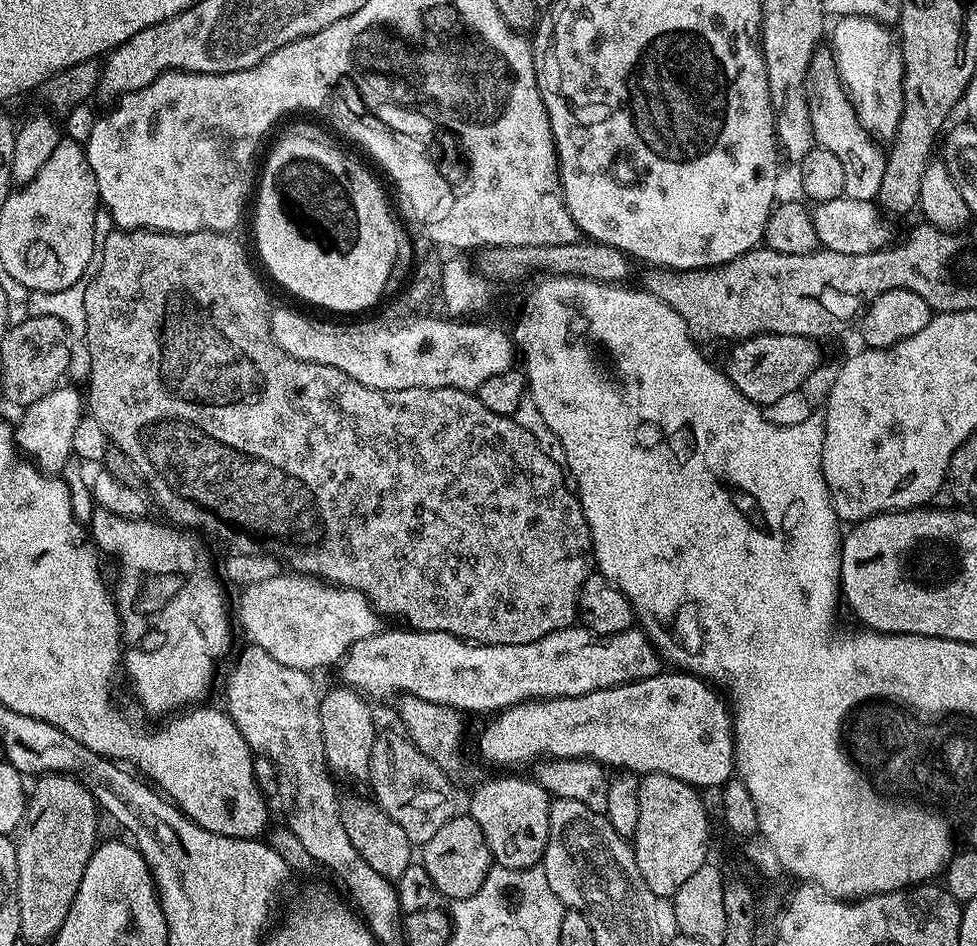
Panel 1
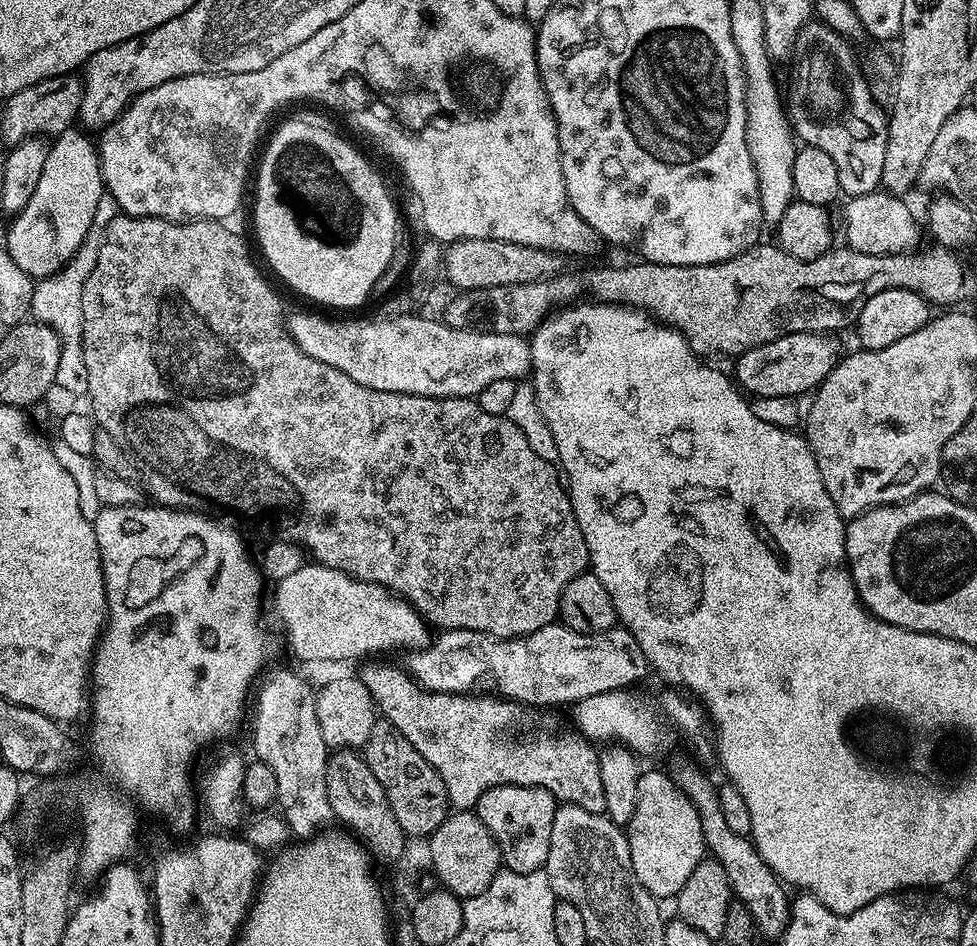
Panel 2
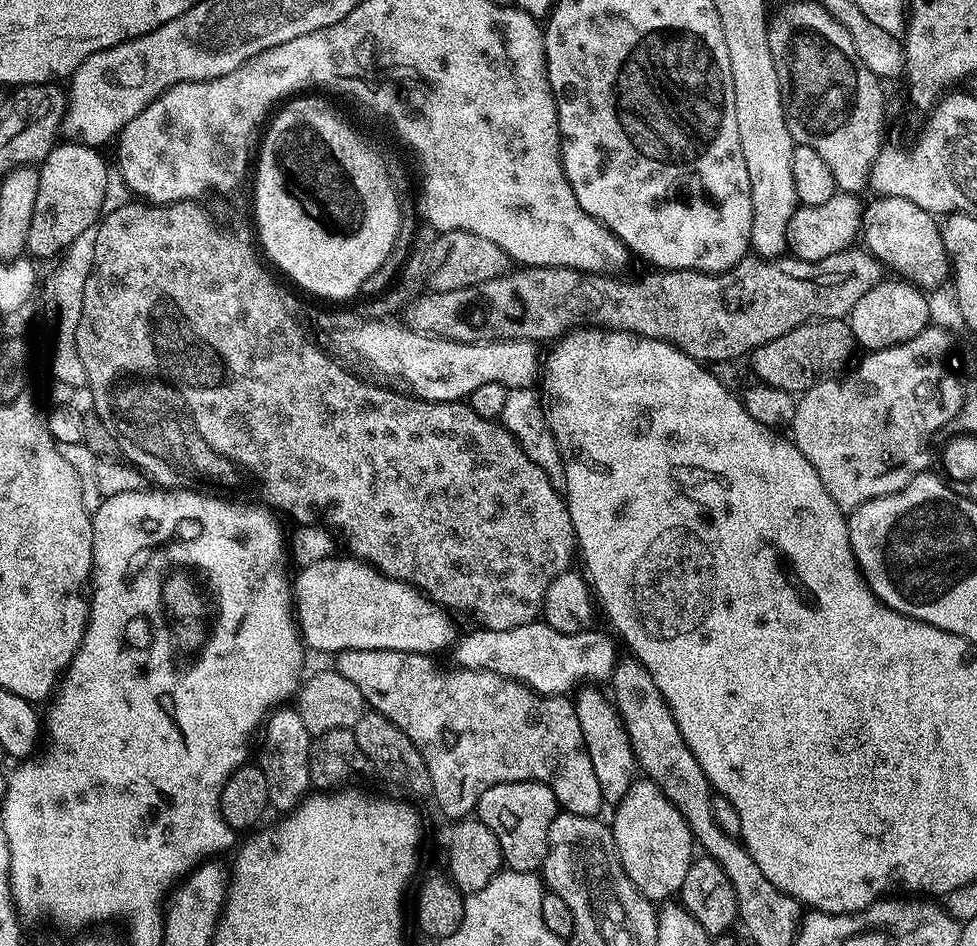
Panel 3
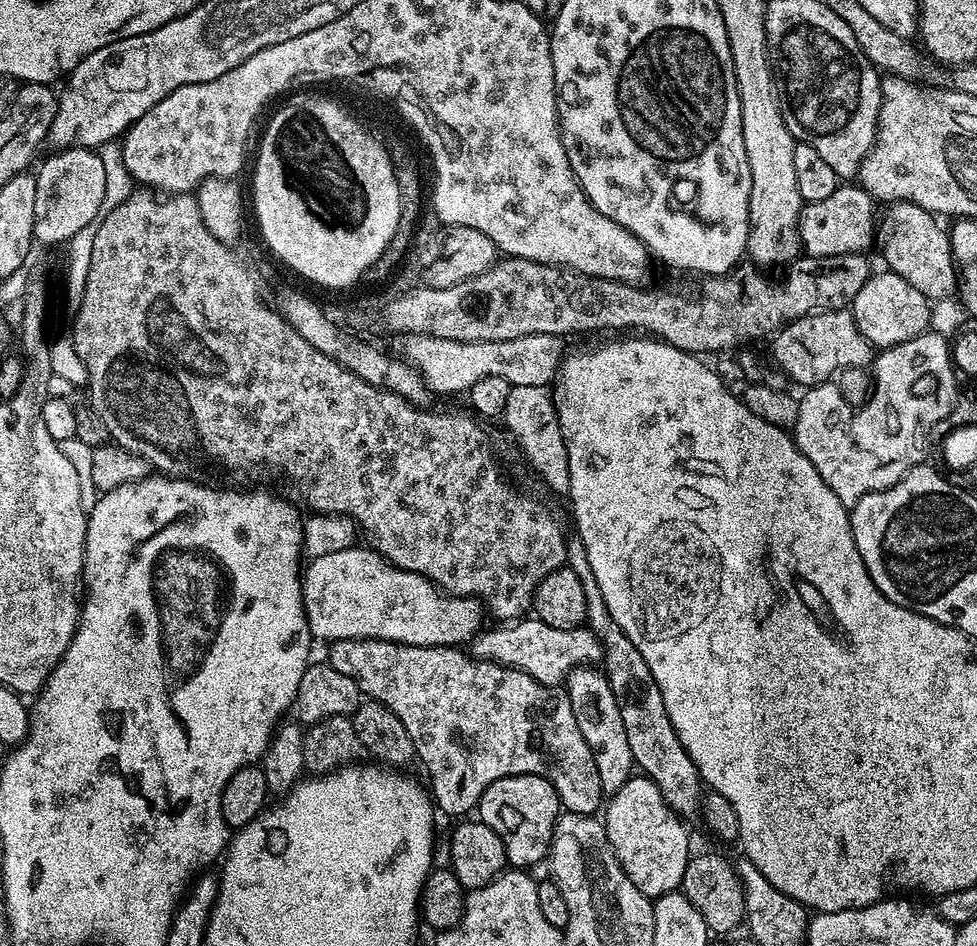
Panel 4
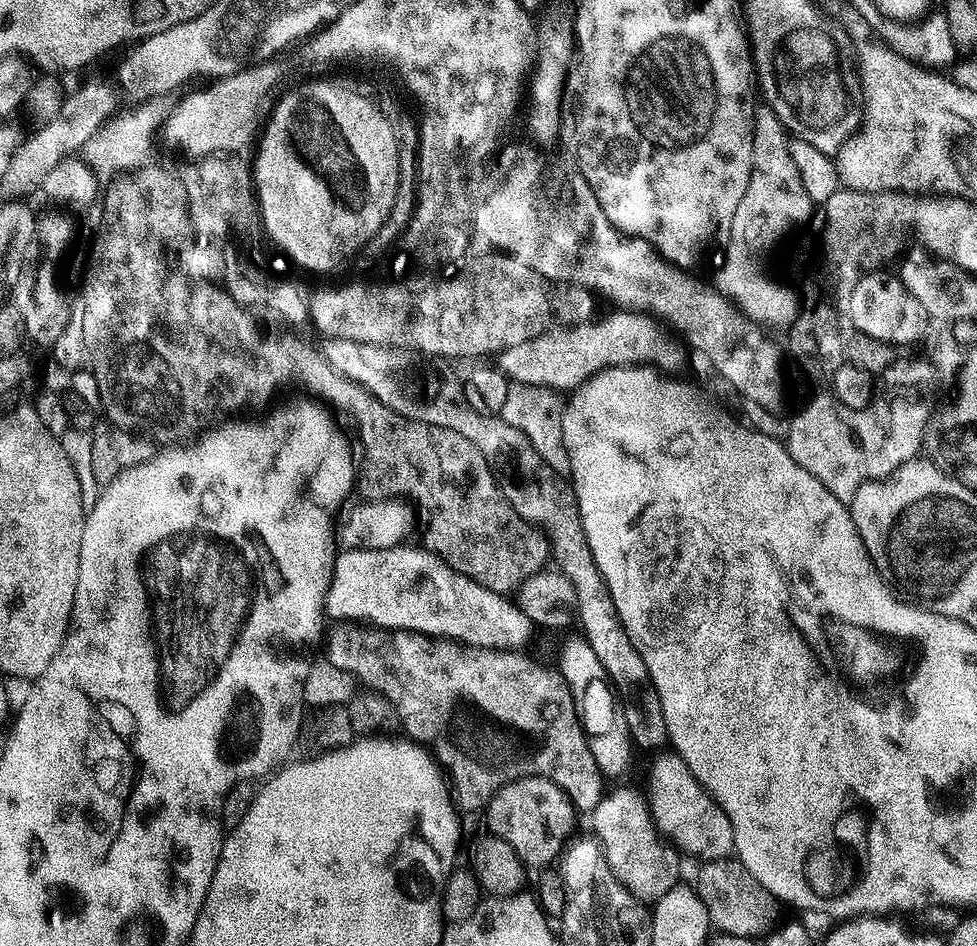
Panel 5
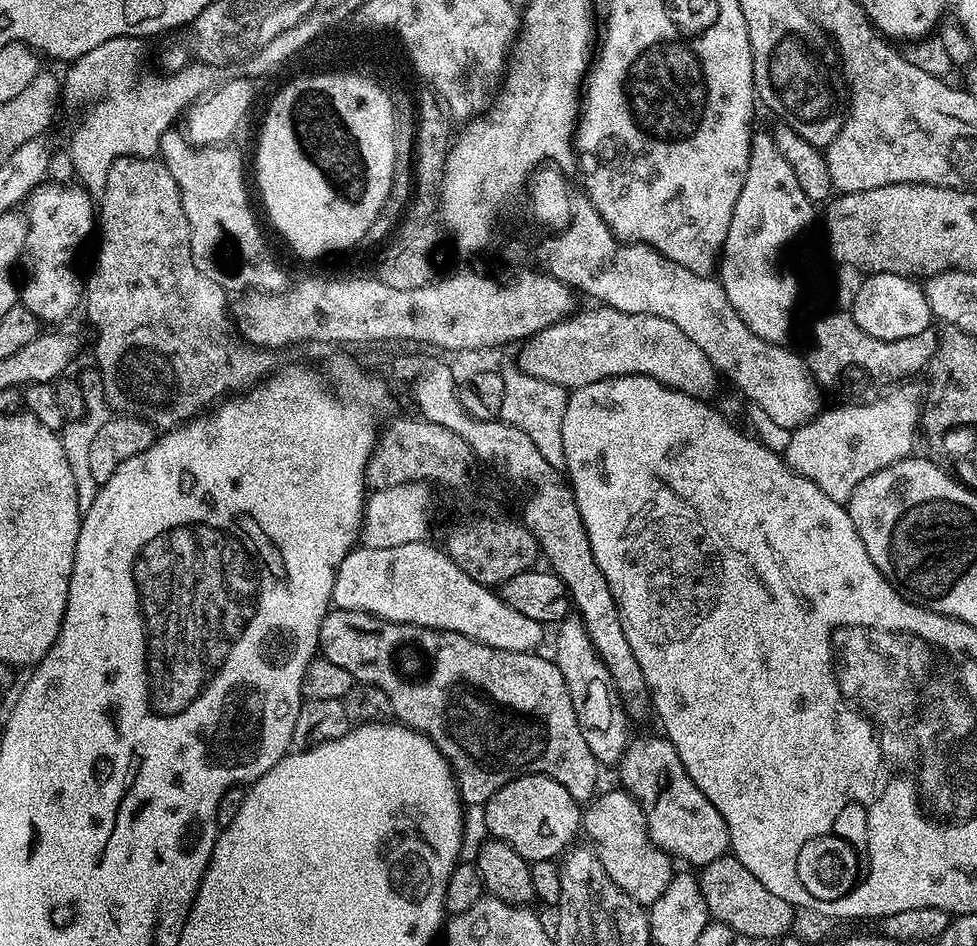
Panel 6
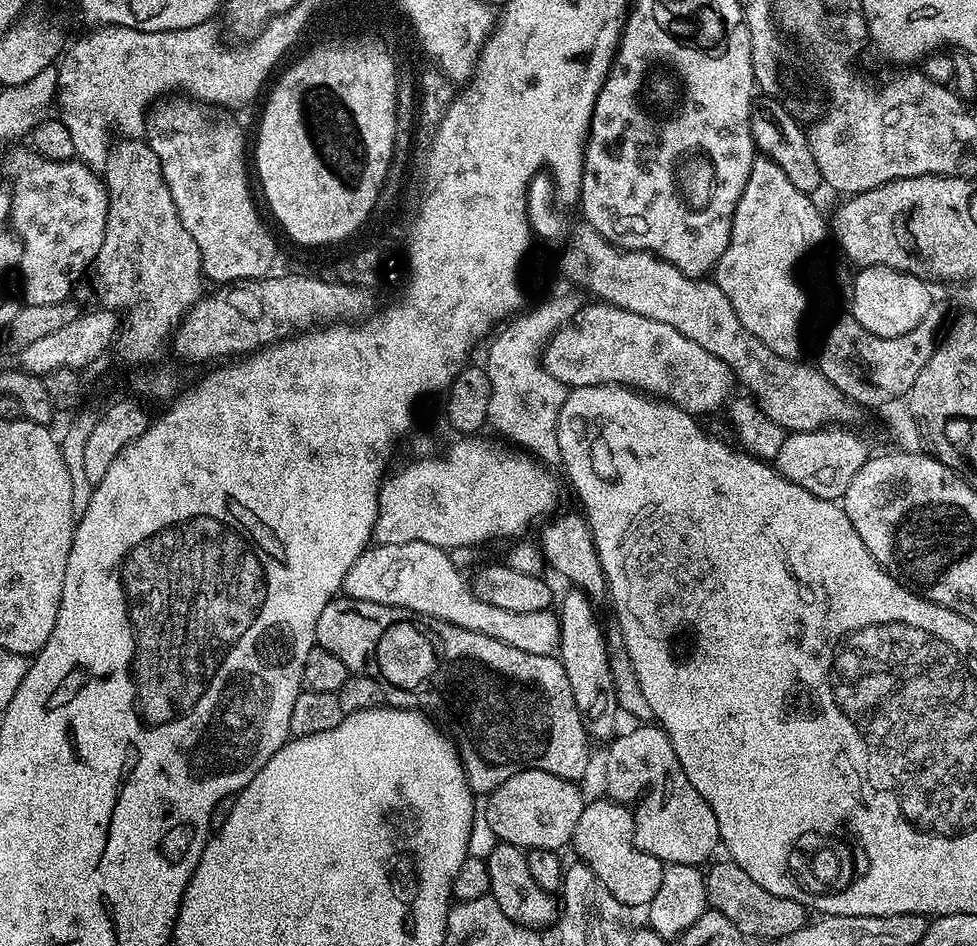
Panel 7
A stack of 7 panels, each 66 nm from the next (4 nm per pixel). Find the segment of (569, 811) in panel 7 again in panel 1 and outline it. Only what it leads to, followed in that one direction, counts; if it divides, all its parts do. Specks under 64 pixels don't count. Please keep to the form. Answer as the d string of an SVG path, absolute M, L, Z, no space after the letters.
M504 776L501 780L488 780L472 796L470 814L486 838L493 861L501 868L534 868L544 859L548 831L550 830L550 797L548 791L535 779L523 780L520 776Z

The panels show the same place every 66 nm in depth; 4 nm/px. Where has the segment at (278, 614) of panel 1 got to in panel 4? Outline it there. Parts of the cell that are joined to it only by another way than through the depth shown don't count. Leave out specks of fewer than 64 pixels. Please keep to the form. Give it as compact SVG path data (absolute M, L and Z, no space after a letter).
M353 546L309 559L302 572L302 599L308 628L317 641L365 639L393 640L399 644L435 648L464 646L485 627L486 609L479 600L471 596L449 596L422 574L394 567L379 552L367 546Z

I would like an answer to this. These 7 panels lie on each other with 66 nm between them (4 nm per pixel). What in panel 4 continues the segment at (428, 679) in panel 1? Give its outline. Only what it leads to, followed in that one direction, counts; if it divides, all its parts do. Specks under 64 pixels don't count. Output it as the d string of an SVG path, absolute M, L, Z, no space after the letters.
M521 618L511 626L489 627L481 631L471 641L471 655L477 660L492 660L506 668L517 668L530 674L530 678L553 686L563 685L576 668L596 666L603 661L604 646L591 628L585 626L574 630L554 630L554 626L546 626L546 622L539 618L528 619Z

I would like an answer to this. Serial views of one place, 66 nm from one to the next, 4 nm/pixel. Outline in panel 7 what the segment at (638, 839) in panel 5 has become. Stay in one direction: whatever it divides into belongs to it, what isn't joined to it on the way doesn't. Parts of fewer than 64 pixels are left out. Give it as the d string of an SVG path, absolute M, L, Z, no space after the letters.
M607 798L589 799L582 810L582 818L578 818L578 826L574 826L574 834L570 844L571 847L576 847L576 852L580 855L577 857L586 867L594 870L598 882L602 882L602 886L606 886L606 890L610 890L610 894L614 894L614 898L618 898L618 902L622 902L625 908L629 910L643 909L658 892L658 885L662 882L662 874L666 865L658 858L638 850L638 846L634 842L632 812L625 805L619 804L618 801Z

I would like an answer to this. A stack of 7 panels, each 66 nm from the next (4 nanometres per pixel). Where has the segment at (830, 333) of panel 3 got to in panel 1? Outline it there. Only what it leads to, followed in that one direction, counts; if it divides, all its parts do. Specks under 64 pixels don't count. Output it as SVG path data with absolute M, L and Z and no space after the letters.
M770 334L765 336L751 336L749 340L741 340L733 343L728 352L728 361L722 364L722 370L734 382L734 386L744 395L751 404L767 406L770 402L778 402L791 392L799 392L805 386L804 383L816 372L820 364L820 348L815 339L807 336L791 336L790 334Z

